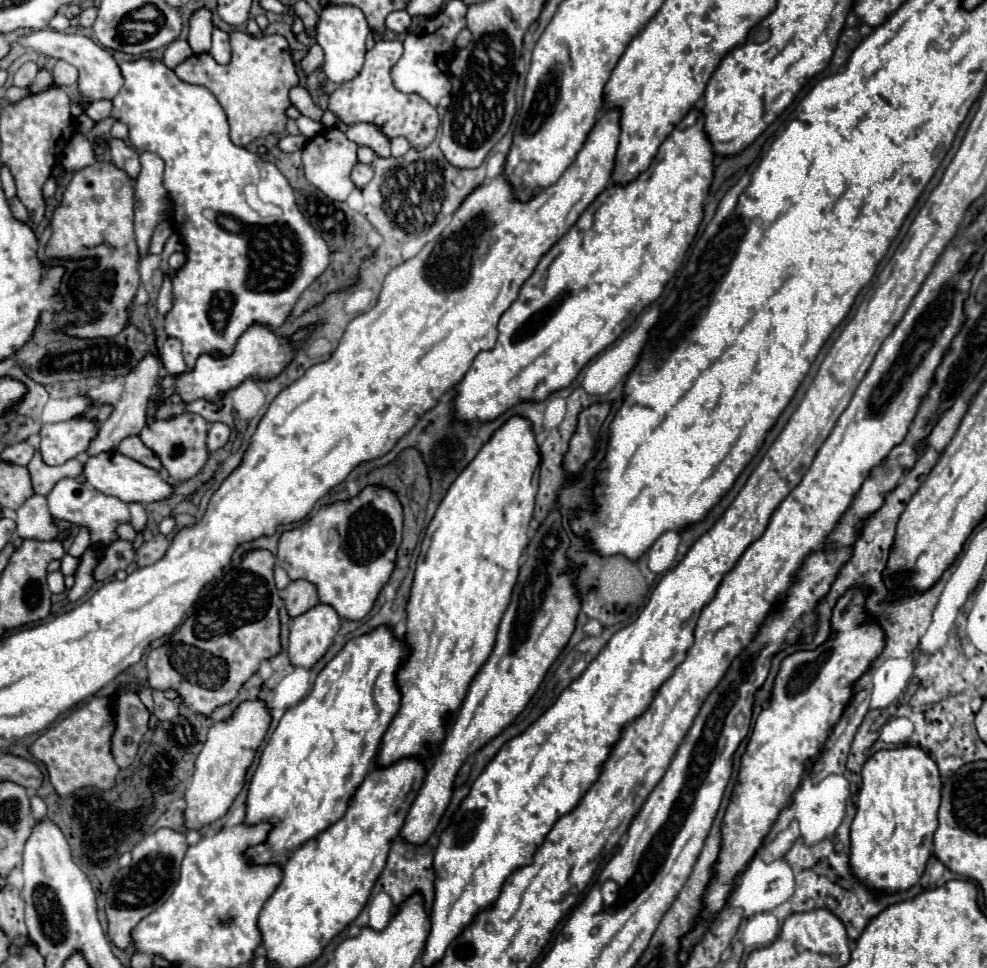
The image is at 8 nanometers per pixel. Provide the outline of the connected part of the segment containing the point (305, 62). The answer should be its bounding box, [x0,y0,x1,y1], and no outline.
[299,44,323,76]

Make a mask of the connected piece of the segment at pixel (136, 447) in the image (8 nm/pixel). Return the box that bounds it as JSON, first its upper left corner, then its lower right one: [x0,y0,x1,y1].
[117,436,163,470]

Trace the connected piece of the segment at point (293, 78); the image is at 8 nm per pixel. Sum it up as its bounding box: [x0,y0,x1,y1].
[175,30,299,146]

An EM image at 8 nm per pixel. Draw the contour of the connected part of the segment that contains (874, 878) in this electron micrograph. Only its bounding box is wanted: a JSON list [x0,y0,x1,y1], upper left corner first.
[851,746,941,892]

